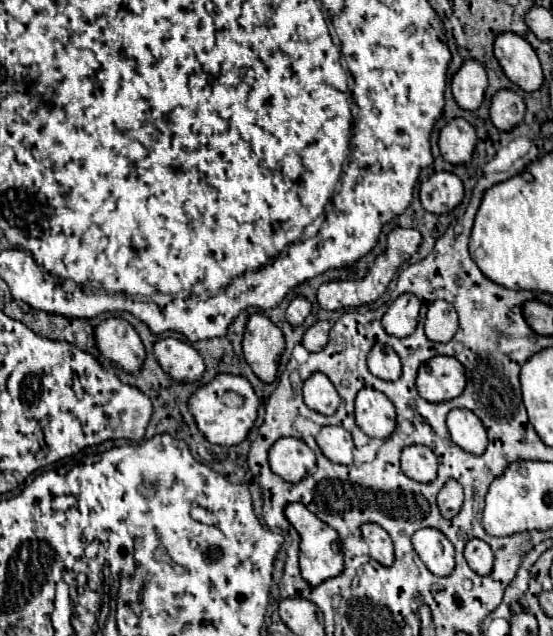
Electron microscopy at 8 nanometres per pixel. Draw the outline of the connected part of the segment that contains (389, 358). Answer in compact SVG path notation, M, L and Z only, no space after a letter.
M376 343L368 353L368 369L372 375L376 375L380 379L394 381L400 377L402 365L400 365L400 357L398 357L398 353L394 353L394 349L390 349L388 345Z

